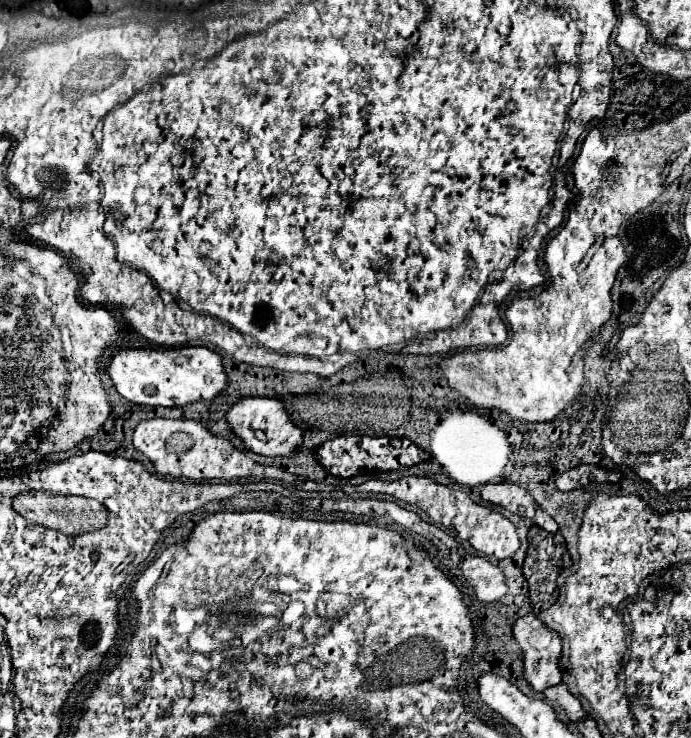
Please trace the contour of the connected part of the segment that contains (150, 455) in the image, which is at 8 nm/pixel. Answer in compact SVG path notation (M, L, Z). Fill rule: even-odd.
M152 418L142 420L134 430L134 448L142 452L162 476L190 478L190 480L234 480L234 478L262 479L260 464L248 458L244 452L236 450L226 438L214 436L206 426L194 420L170 420Z

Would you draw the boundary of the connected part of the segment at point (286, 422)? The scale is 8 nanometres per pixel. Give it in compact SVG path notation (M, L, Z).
M242 398L236 402L226 420L234 434L244 440L246 448L262 456L294 456L302 446L302 430L290 420L284 410L284 404L276 398Z

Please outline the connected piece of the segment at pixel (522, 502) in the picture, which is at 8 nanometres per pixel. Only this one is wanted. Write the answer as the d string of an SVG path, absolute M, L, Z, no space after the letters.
M486 484L482 488L482 498L490 504L496 504L496 506L502 506L506 508L508 512L514 512L520 508L520 506L526 506L526 498L528 498L528 492L522 490L520 486L516 484Z

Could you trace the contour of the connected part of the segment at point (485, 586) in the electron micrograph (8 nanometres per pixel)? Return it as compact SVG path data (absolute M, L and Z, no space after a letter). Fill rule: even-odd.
M462 554L458 566L462 568L466 580L474 586L478 600L496 602L506 594L504 574L496 564L484 560L480 556Z

